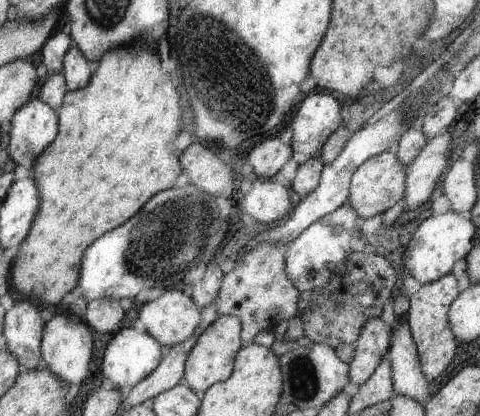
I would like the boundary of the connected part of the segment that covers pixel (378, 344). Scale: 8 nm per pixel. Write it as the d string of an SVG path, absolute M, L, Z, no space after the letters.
M375 317L362 328L355 343L356 357L350 364L350 380L362 385L378 368L393 342L393 328L381 317Z

